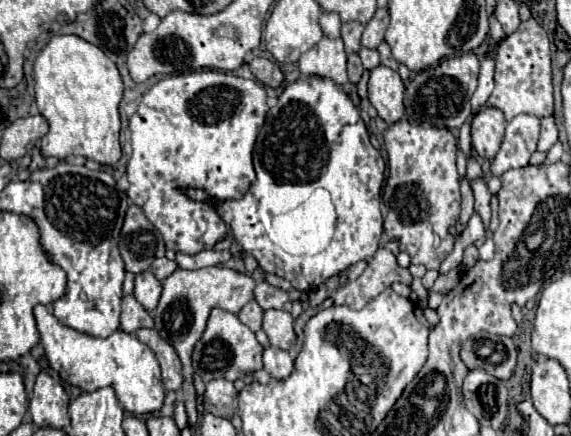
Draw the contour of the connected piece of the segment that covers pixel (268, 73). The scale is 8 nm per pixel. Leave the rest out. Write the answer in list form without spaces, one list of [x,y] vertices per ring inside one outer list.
[[[253,58],[249,62],[251,66],[251,72],[255,74],[255,78],[259,82],[263,82],[265,86],[271,86],[271,88],[277,88],[283,84],[285,80],[285,74],[279,70],[279,66],[267,58]]]

